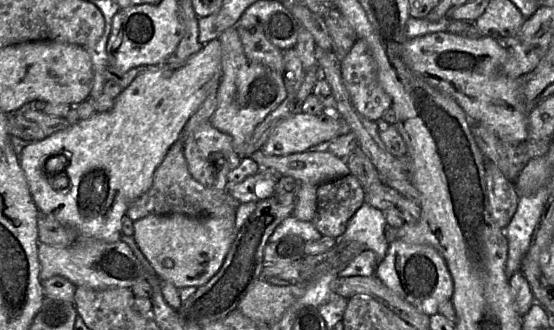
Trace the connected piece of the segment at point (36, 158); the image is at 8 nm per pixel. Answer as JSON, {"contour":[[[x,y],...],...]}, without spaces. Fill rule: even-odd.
{"contour":[[[215,39],[205,44],[200,52],[180,67],[145,66],[149,69],[143,74],[138,75],[127,88],[122,90],[120,95],[115,99],[114,106],[110,111],[104,113],[96,112],[90,118],[80,120],[66,130],[57,132],[42,140],[30,142],[19,154],[19,162],[38,210],[54,217],[62,223],[74,227],[80,236],[86,236],[108,243],[121,240],[122,218],[126,215],[129,206],[150,188],[155,171],[164,160],[171,146],[181,137],[183,129],[191,116],[197,112],[207,97],[218,89],[222,78],[221,56],[221,44],[218,39]],[[56,170],[57,172],[65,173],[65,176],[68,178],[68,186],[61,185],[61,182],[55,180],[55,176],[51,176],[52,172]]]}

